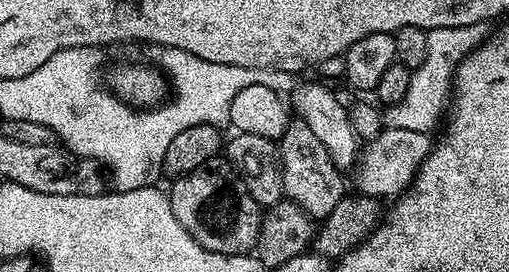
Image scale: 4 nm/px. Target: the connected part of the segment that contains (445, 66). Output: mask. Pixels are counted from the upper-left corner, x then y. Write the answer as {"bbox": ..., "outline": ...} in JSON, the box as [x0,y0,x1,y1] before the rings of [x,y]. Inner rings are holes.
{"bbox":[383,23,490,134],"outline":[[[485,23],[470,24],[462,28],[438,28],[428,31],[428,43],[426,44],[426,60],[418,69],[412,71],[410,88],[406,96],[397,104],[389,106],[383,111],[384,124],[387,128],[410,128],[410,132],[422,132],[428,134],[445,117],[450,106],[452,96],[452,80],[456,77],[456,70],[460,67],[460,61],[471,50],[478,49],[484,39],[489,37],[490,30]]]}

